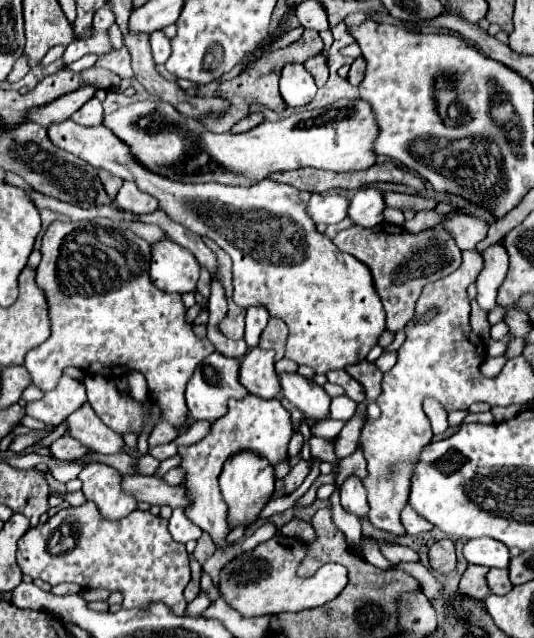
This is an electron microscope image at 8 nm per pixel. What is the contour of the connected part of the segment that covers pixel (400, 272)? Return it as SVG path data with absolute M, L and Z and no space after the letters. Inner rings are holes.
M386 222L378 224L376 228L352 226L348 230L342 230L334 238L334 244L338 250L352 254L370 268L374 286L386 308L386 324L390 332L398 332L414 316L416 300L428 282L436 282L460 266L460 248L456 246L454 238L440 226L418 234L410 234L402 226L398 228Z

